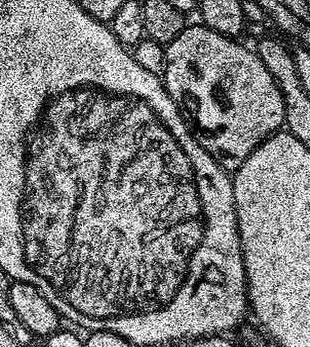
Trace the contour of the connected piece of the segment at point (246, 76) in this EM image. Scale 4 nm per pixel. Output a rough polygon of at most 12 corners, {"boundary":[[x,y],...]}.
{"boundary":[[201,22],[161,77],[228,174],[284,127],[273,74]]}

